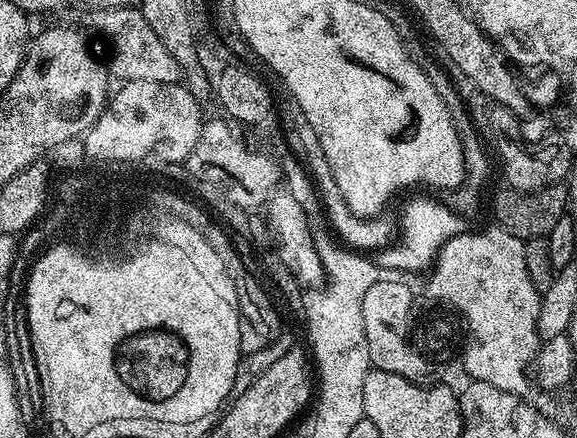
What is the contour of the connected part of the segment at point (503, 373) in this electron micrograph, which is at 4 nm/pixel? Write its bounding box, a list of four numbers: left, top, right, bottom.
[426,225,542,396]

